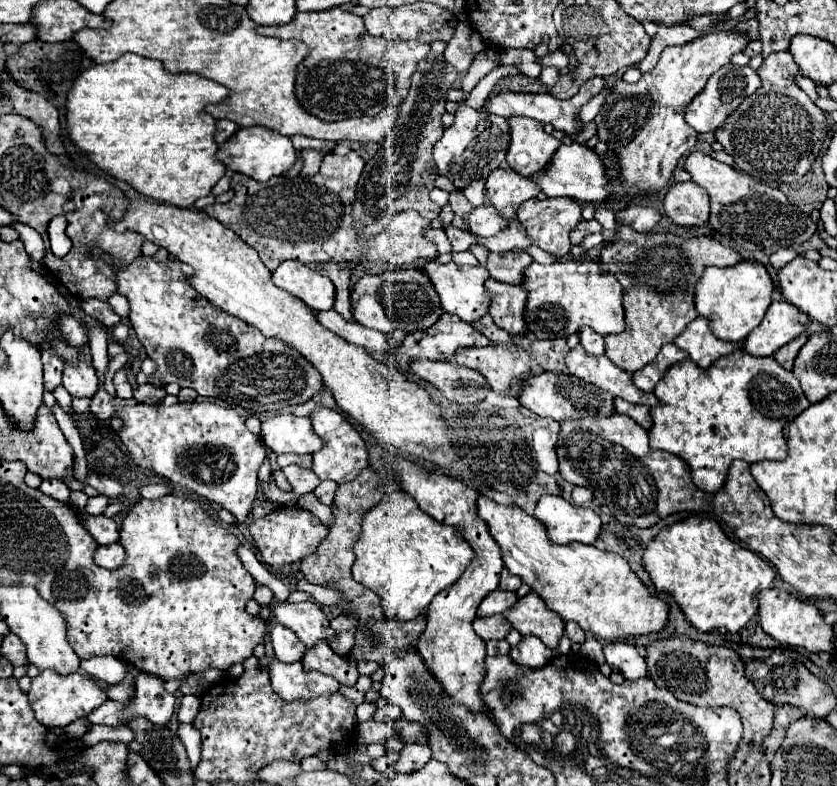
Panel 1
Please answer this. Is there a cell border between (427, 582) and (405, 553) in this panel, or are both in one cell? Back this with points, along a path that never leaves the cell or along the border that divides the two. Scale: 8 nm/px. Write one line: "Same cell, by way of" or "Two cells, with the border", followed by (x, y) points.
Same cell, by way of (405, 573)

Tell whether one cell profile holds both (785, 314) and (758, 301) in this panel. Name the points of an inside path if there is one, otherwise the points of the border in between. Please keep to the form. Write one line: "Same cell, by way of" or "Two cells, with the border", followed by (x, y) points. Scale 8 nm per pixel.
Two cells, with the border (744, 342), (747, 335), (763, 322), (765, 313), (767, 313), (769, 305), (771, 305), (776, 296)

